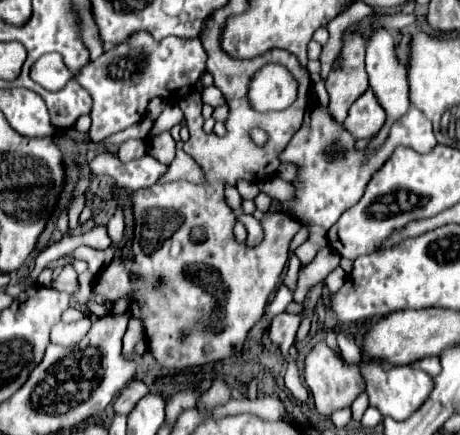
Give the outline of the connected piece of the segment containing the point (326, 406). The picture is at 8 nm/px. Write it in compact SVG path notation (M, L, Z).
M317 342L305 358L303 378L311 396L315 400L315 408L323 416L331 416L339 408L349 408L351 402L365 390L365 378L361 378L361 368L357 362L343 360L339 350L329 348L325 342Z

